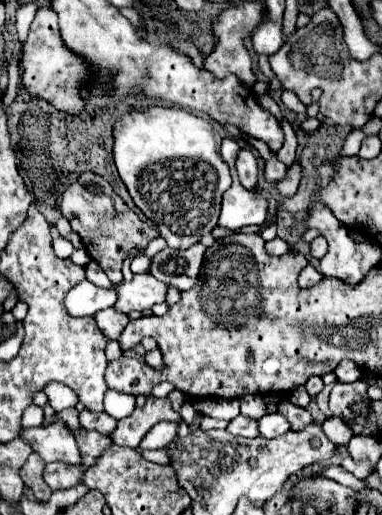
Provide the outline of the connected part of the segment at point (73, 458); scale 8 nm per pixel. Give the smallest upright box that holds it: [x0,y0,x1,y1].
[20,420,80,464]

